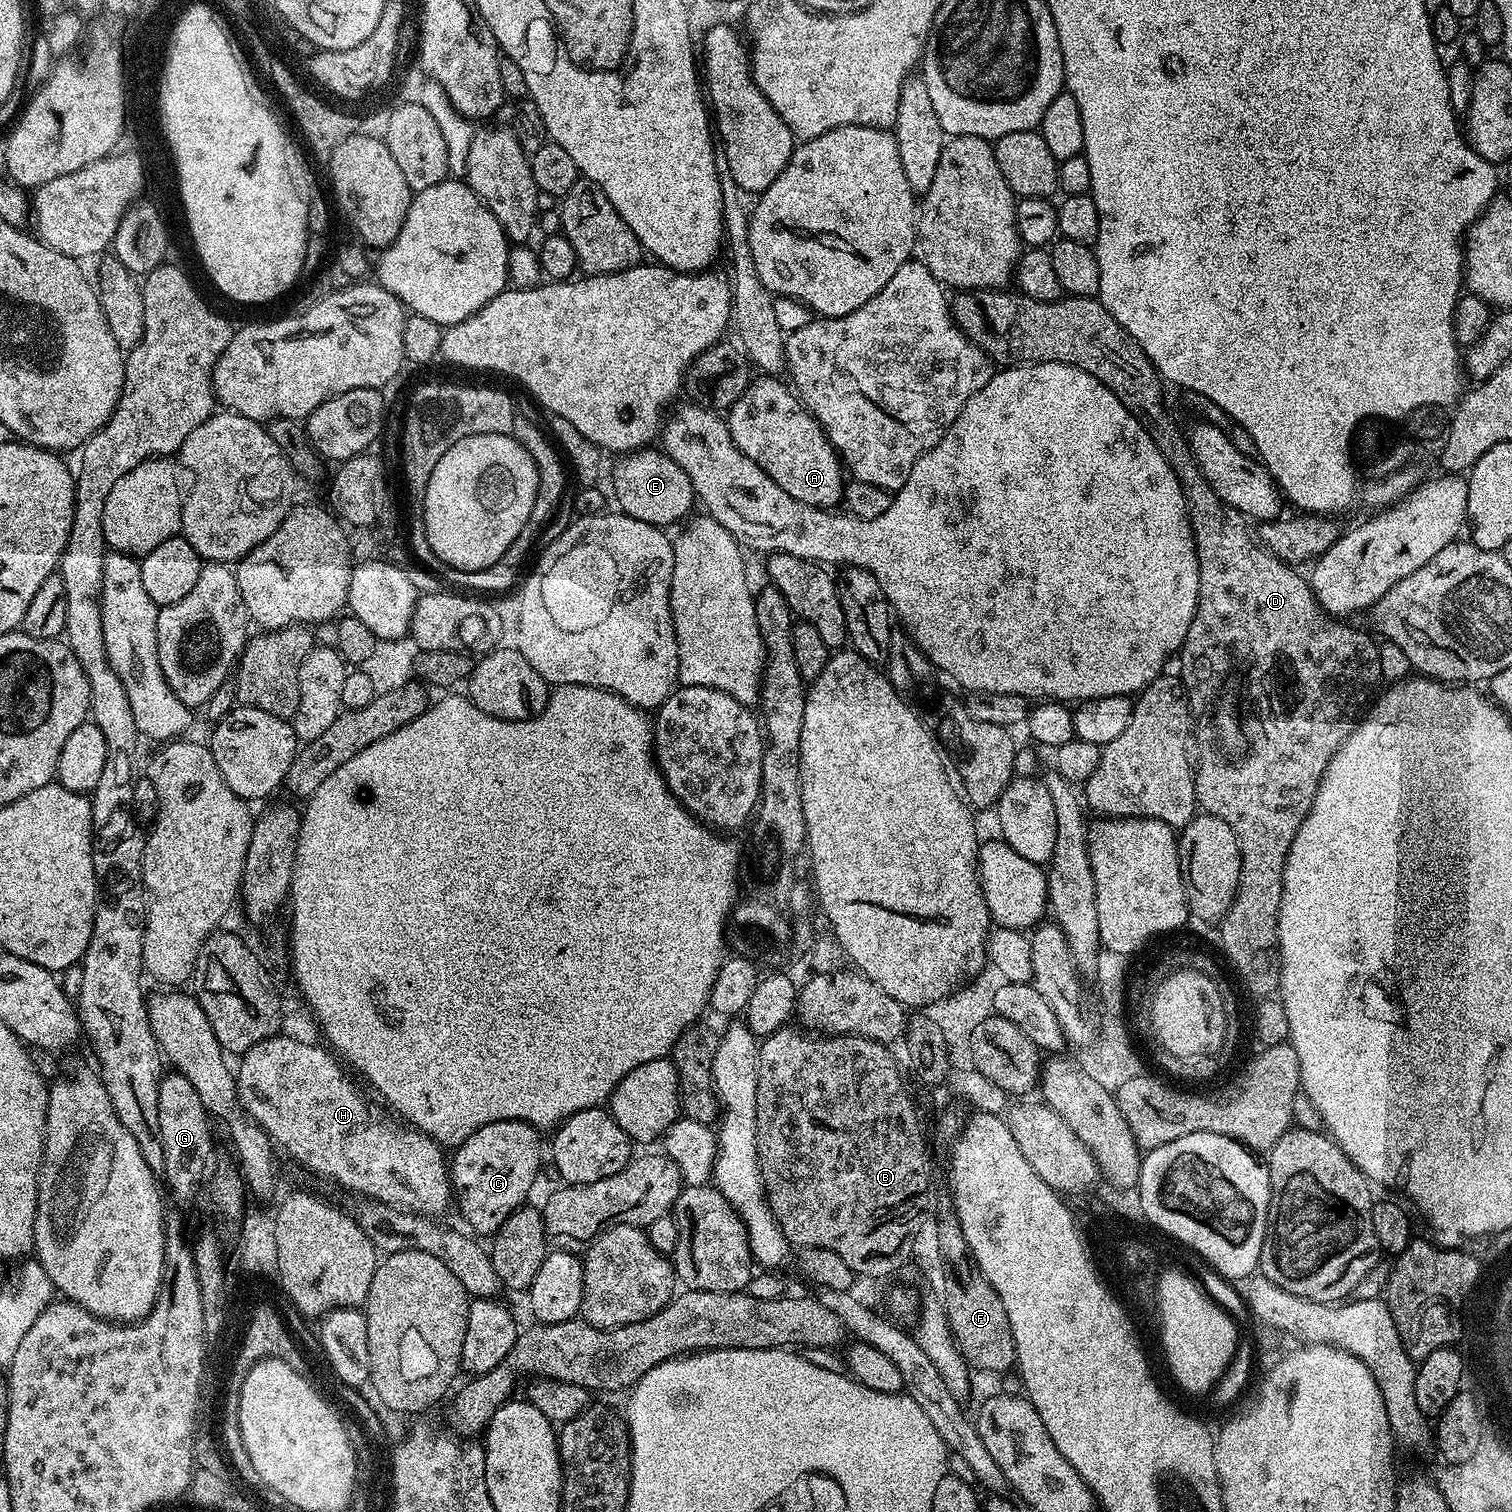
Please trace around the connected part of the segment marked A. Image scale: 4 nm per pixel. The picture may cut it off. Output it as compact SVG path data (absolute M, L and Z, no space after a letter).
M764 374L759 378L761 380L753 379L748 389L738 398L738 402L734 402L732 407L727 409L726 423L730 430L730 438L738 446L738 450L742 450L742 454L750 458L750 462L758 465L767 476L774 478L774 482L782 486L782 490L786 490L790 498L815 508L835 509L835 504L839 505L844 499L846 483L846 472L836 449L828 441L820 423L783 379L776 380L780 378L772 374Z

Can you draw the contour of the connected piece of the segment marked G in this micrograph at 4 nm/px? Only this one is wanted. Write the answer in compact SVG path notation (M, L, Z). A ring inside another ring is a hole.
M175 1070L169 1073L169 1076L168 1073L161 1075L158 1090L158 1126L162 1134L164 1155L162 1178L170 1196L172 1191L172 1196L178 1203L188 1204L195 1198L196 1191L200 1188L200 1179L208 1168L208 1159L212 1156L213 1121L198 1090L190 1086L190 1078Z

